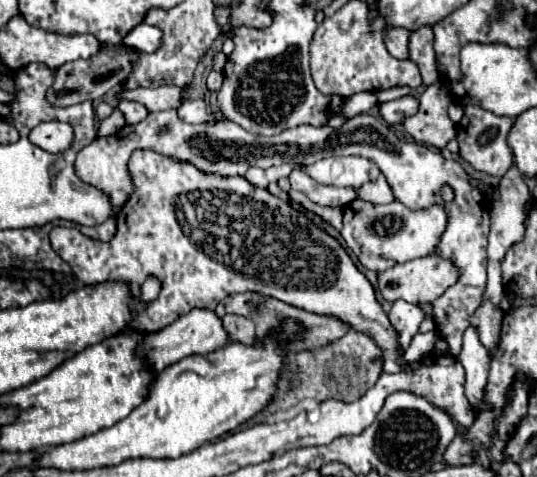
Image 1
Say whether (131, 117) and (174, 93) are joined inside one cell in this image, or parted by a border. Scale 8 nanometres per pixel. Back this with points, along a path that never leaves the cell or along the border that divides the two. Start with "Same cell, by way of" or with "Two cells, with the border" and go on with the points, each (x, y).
Two cells, with the border (119, 101), (126, 99), (129, 101), (139, 102), (141, 103), (141, 105), (146, 106), (146, 108), (150, 112)

